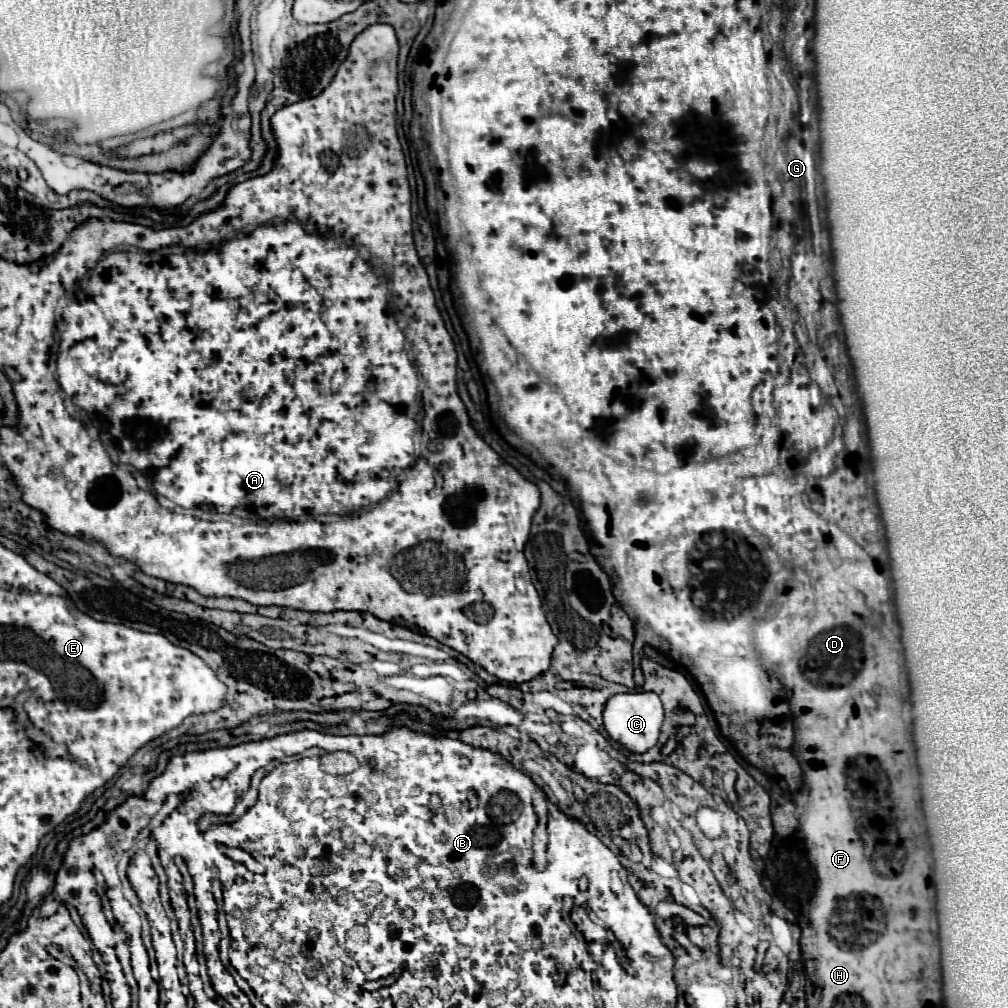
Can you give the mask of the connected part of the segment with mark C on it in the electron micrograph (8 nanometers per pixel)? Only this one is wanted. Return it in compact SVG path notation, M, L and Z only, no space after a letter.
M655 693L613 695L605 703L605 709L603 709L603 727L605 727L605 731L609 733L611 739L621 743L631 753L649 751L659 739L661 723L663 723L663 703L661 703L659 695L655 695Z

